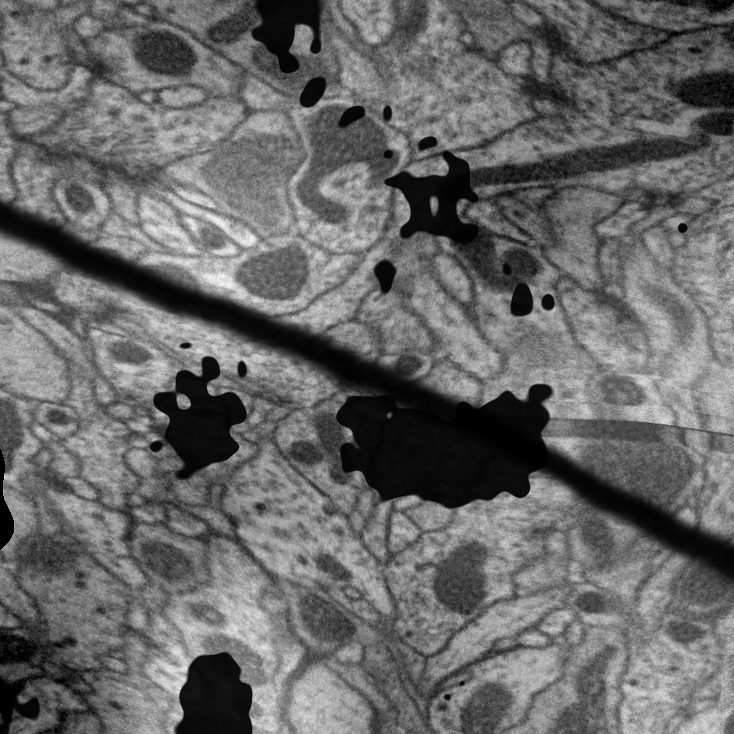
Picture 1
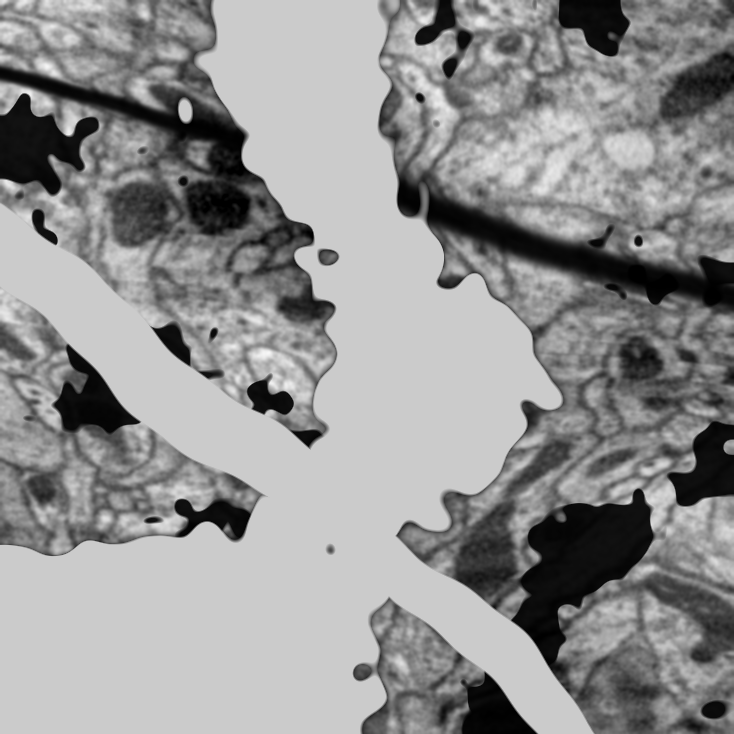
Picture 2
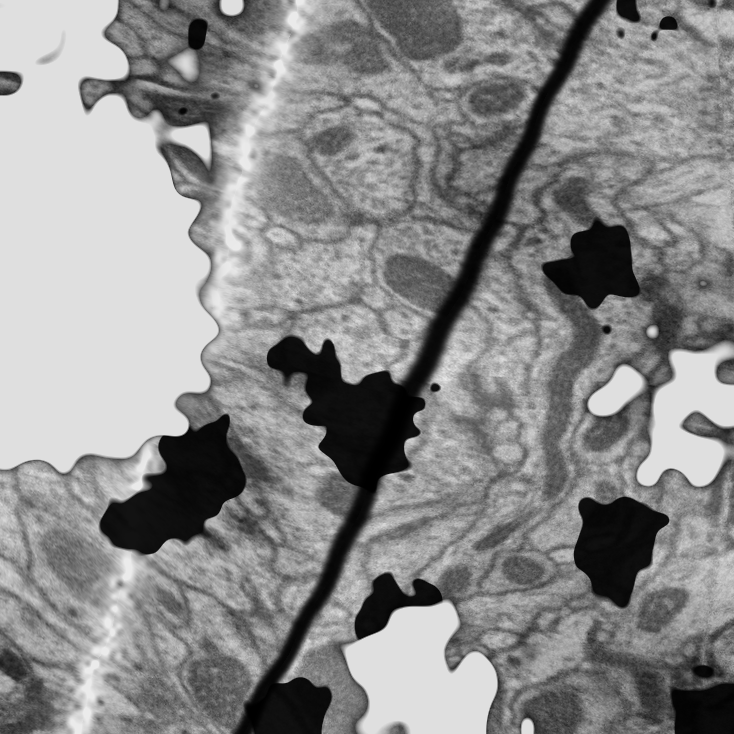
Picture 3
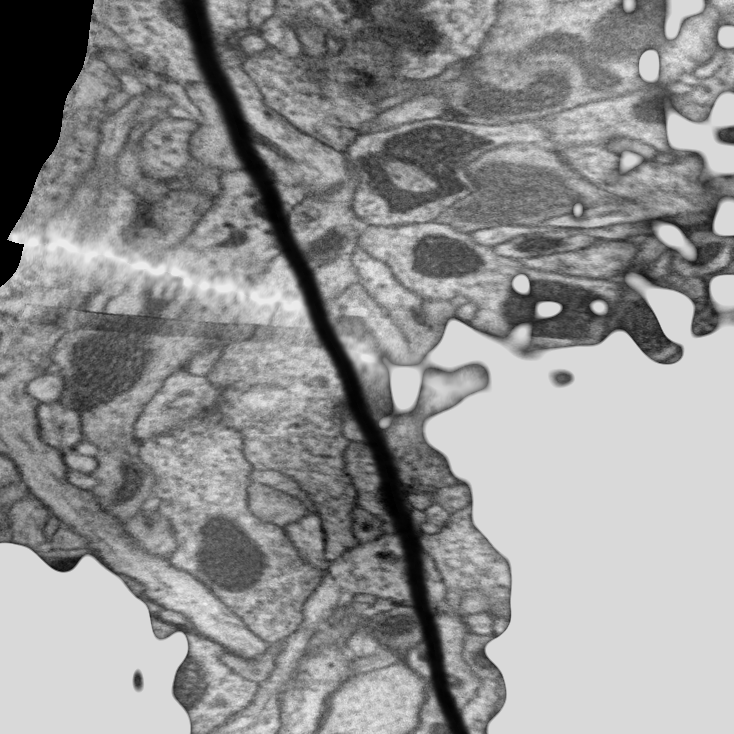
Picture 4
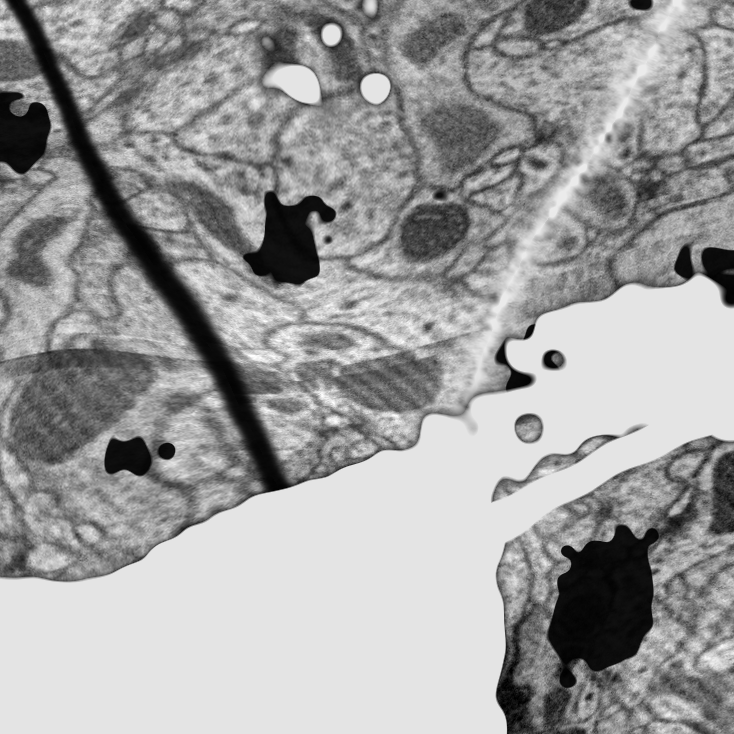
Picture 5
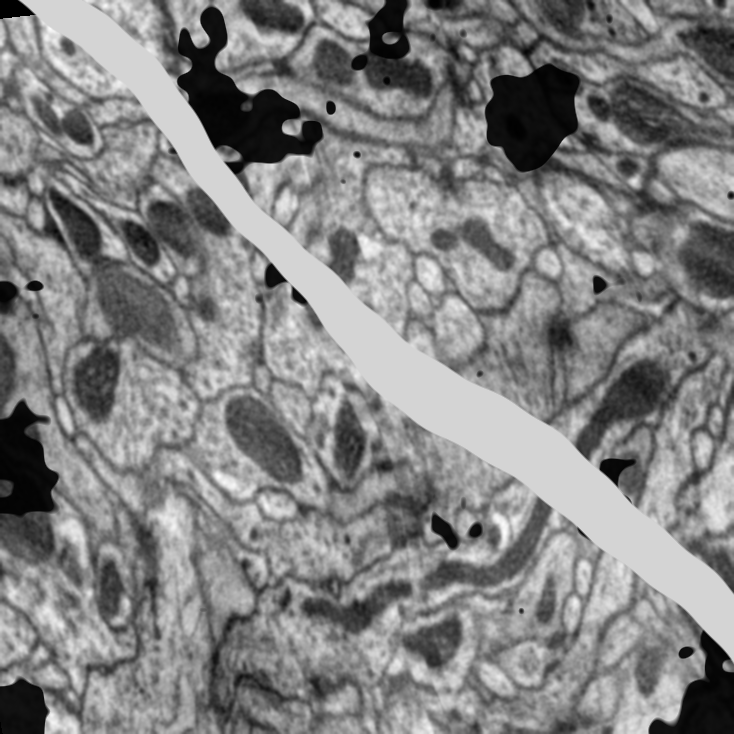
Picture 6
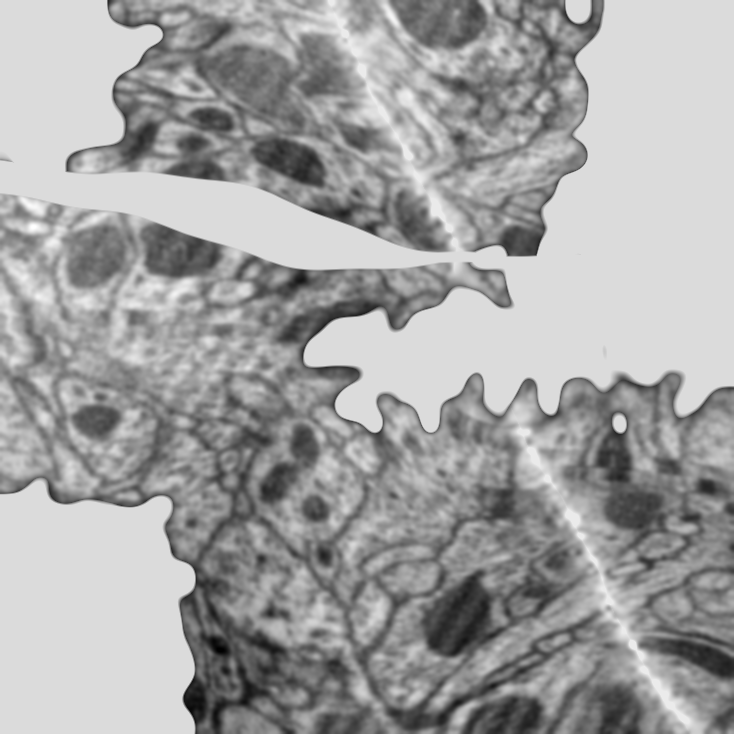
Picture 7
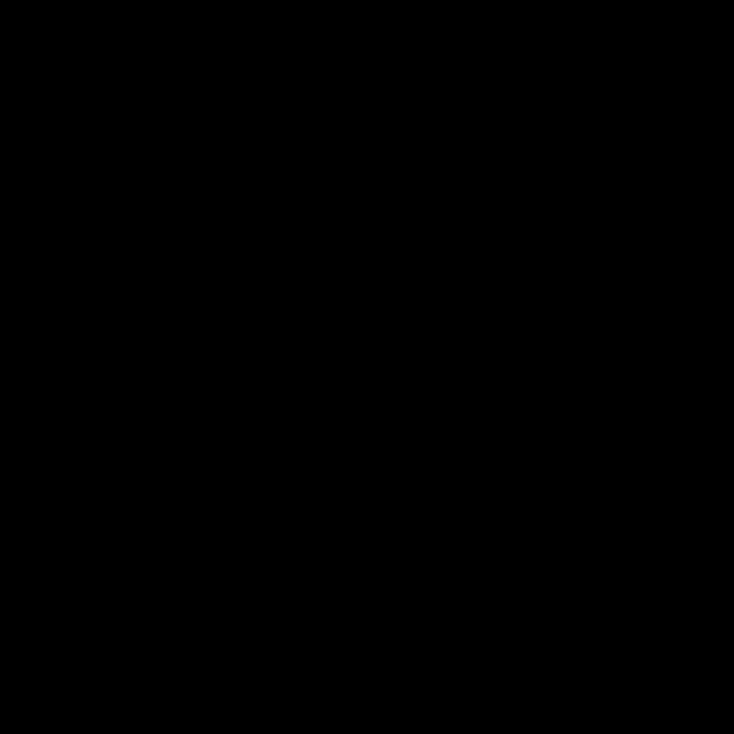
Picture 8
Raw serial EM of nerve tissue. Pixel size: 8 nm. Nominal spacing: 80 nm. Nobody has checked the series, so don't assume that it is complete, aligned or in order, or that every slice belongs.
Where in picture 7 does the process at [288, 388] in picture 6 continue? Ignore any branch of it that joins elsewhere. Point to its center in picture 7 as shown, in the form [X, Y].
[402, 277]

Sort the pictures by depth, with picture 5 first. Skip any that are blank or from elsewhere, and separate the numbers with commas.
5, 1, 4, 7, 2, 6, 3

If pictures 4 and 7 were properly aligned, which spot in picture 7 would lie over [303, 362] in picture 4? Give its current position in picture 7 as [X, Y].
[438, 440]

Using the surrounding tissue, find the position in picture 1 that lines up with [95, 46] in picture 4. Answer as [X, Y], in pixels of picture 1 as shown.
[718, 202]

